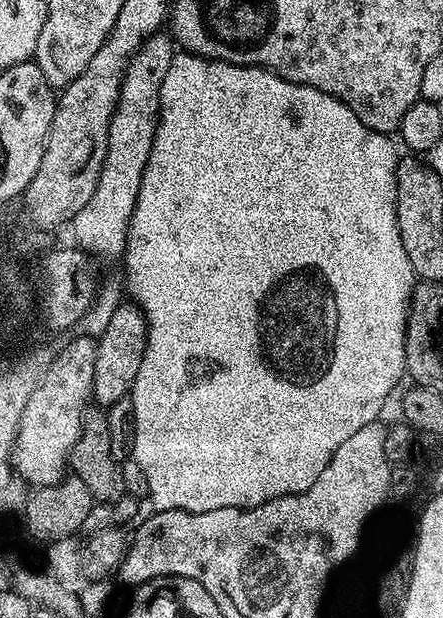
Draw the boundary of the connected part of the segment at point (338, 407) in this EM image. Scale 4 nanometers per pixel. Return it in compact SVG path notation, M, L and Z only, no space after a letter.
M184 53L184 54L183 54L183 55L182 55L182 57L183 57L183 58L181 58L181 56L179 56L179 57L176 57L176 58L175 58L175 59L174 59L174 65L173 65L173 66L172 66L172 68L171 68L171 71L170 71L170 77L171 77L171 78L172 78L172 79L173 79L173 80L170 80L170 79L167 79L167 80L165 80L165 81L164 81L164 82L163 82L163 84L162 84L162 86L161 86L161 90L160 90L160 104L159 104L159 115L158 115L158 122L157 122L157 124L156 124L156 134L155 134L155 139L154 139L154 140L153 140L153 144L152 144L152 151L151 151L151 152L149 152L149 158L148 158L148 163L147 163L147 164L145 164L145 168L144 168L144 174L143 174L143 179L142 179L142 180L141 180L141 184L140 184L140 190L139 190L139 195L138 195L138 196L137 196L137 198L136 198L136 206L135 206L135 207L134 207L134 208L133 208L133 212L132 212L132 216L131 216L131 221L130 221L130 222L129 222L129 224L128 224L128 226L127 226L127 243L126 243L126 250L124 250L124 252L123 252L123 254L122 254L122 259L121 259L121 266L124 266L124 268L125 268L125 269L127 269L127 280L126 280L126 279L125 279L125 290L126 290L126 293L127 293L127 294L128 294L128 295L129 295L129 293L131 293L131 298L130 298L130 301L131 301L131 302L132 302L132 303L134 303L134 305L136 305L136 306L138 306L138 307L139 307L139 309L140 309L140 310L142 310L142 311L143 311L143 316L144 316L144 318L146 318L146 319L147 319L147 343L146 343L146 344L145 344L145 356L144 356L144 357L143 357L143 359L142 359L142 360L141 360L141 369L140 369L140 371L138 371L138 372L137 372L137 380L136 380L136 381L135 381L135 383L134 383L134 384L133 384L133 388L132 388L132 389L131 389L131 393L130 393L130 395L129 395L129 397L130 397L130 399L131 399L131 403L132 403L132 404L133 404L133 406L134 406L134 412L135 412L135 453L134 453L134 455L133 455L133 456L134 456L134 457L135 457L135 459L136 459L136 460L137 460L137 464L141 464L141 472L145 472L145 480L149 480L149 498L150 498L150 501L151 501L151 502L152 502L152 503L154 503L154 502L163 502L163 503L165 503L165 510L184 510L184 511L185 511L185 512L213 512L213 511L214 511L214 510L216 510L216 509L217 509L217 508L241 508L241 509L242 509L242 510L245 510L245 509L248 509L248 508L250 508L250 507L252 507L252 506L263 506L263 505L264 505L264 504L266 504L266 503L267 503L267 502L272 502L272 500L273 500L273 499L275 499L275 498L280 498L280 497L281 497L281 496L285 496L285 495L286 495L286 494L300 494L300 493L301 493L301 492L305 492L305 491L306 491L306 490L308 490L308 488L310 488L310 487L311 487L311 485L312 485L312 484L314 484L314 483L315 483L315 481L316 481L316 480L317 480L317 476L321 476L321 472L325 472L325 468L326 468L326 467L327 467L327 465L328 465L328 464L329 464L329 460L330 460L330 459L331 459L331 458L332 458L332 457L333 457L333 455L334 455L334 454L335 454L335 453L336 453L336 452L337 452L337 448L341 448L341 444L345 444L345 440L349 440L349 436L353 436L353 432L357 432L357 431L358 431L358 430L360 430L360 429L361 429L361 428L365 428L365 424L369 424L369 423L370 423L370 422L374 422L374 421L376 421L376 419L378 419L378 418L379 418L379 417L380 417L380 416L379 416L379 415L378 415L378 414L379 414L379 413L381 413L381 412L382 412L382 410L383 410L383 405L385 405L385 404L386 404L386 402L387 402L387 397L389 397L389 396L390 396L390 394L391 394L391 389L393 389L393 388L394 388L394 386L395 386L395 385L397 385L397 384L398 384L398 382L399 382L399 381L401 381L401 380L402 380L402 378L405 378L405 371L406 371L406 368L407 368L407 361L406 361L406 360L405 360L405 336L406 336L406 335L407 335L407 311L408 311L408 309L409 309L409 303L410 303L410 301L411 301L411 291L412 291L412 290L414 290L414 289L415 289L415 287L416 287L416 285L417 285L417 279L416 279L416 277L415 277L415 269L414 269L414 268L413 268L413 264L409 264L409 256L405 256L405 248L404 248L404 247L403 247L403 245L402 245L402 244L401 244L401 236L400 236L400 235L399 235L399 229L398 229L398 228L397 228L397 208L396 208L396 207L395 207L395 164L396 164L396 161L397 161L397 153L396 153L396 154L395 154L395 146L394 146L394 144L393 144L393 143L391 143L391 141L392 141L392 139L391 139L391 138L390 138L390 137L388 137L388 135L385 135L385 134L382 134L382 133L381 133L381 132L377 132L377 131L376 131L376 130L374 130L374 129L373 129L373 128L369 128L369 127L368 127L368 126L366 126L366 125L365 125L365 124L361 124L361 120L357 120L357 116L356 116L356 115L355 115L355 114L354 114L354 113L353 113L353 111L352 111L352 110L350 110L350 108L349 108L349 107L348 107L348 106L347 106L347 105L345 105L345 104L344 104L344 102L342 102L342 101L341 101L341 100L337 100L337 99L336 99L336 98L334 98L334 97L333 97L333 96L329 96L329 95L328 95L328 94L326 94L326 93L325 93L325 92L321 92L321 91L320 91L320 90L311 90L311 91L310 91L310 93L308 93L308 95L309 95L309 96L308 96L308 98L299 98L299 99L295 99L295 98L291 98L291 90L292 90L292 91L293 91L293 84L292 84L292 83L291 83L291 82L290 82L290 81L289 81L289 80L285 80L285 79L284 79L284 78L282 78L282 77L281 77L281 76L277 76L277 75L276 75L276 74L275 74L275 73L274 73L274 72L272 72L272 71L271 71L271 70L265 70L265 69L263 69L263 67L261 67L261 66L238 66L238 65L237 65L237 64L229 64L229 63L228 63L228 62L222 62L222 61L221 61L221 60L213 60L213 59L212 59L212 58L205 58L205 57L203 57L203 55L201 55L201 54L188 54L188 53Z

